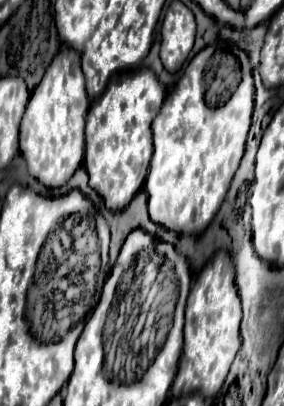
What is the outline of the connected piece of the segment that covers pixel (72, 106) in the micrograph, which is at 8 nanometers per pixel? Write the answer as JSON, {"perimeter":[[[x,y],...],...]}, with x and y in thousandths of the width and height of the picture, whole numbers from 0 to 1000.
{"perimeter":[[[218,116],[148,200],[106,234],[99,264],[70,308],[70,372],[92,392],[99,426],[162,461],[225,456],[296,392],[296,298],[317,244],[296,219],[296,185],[282,170],[282,131]]]}

